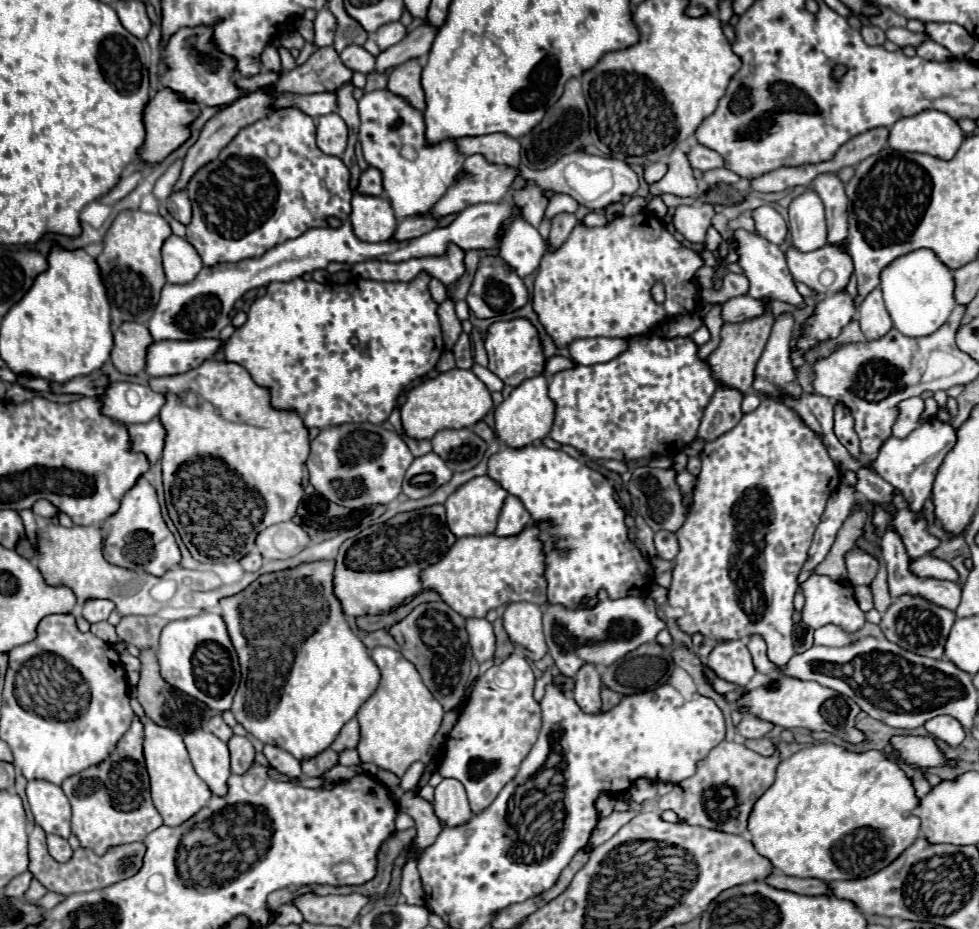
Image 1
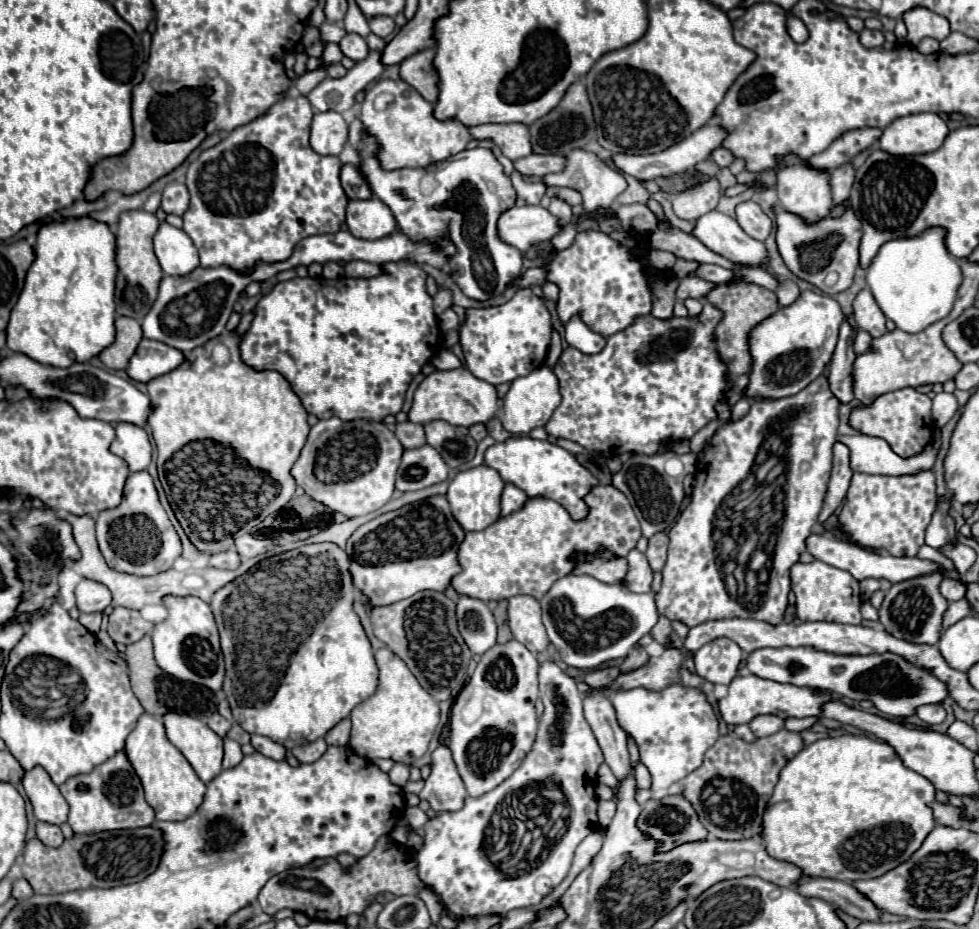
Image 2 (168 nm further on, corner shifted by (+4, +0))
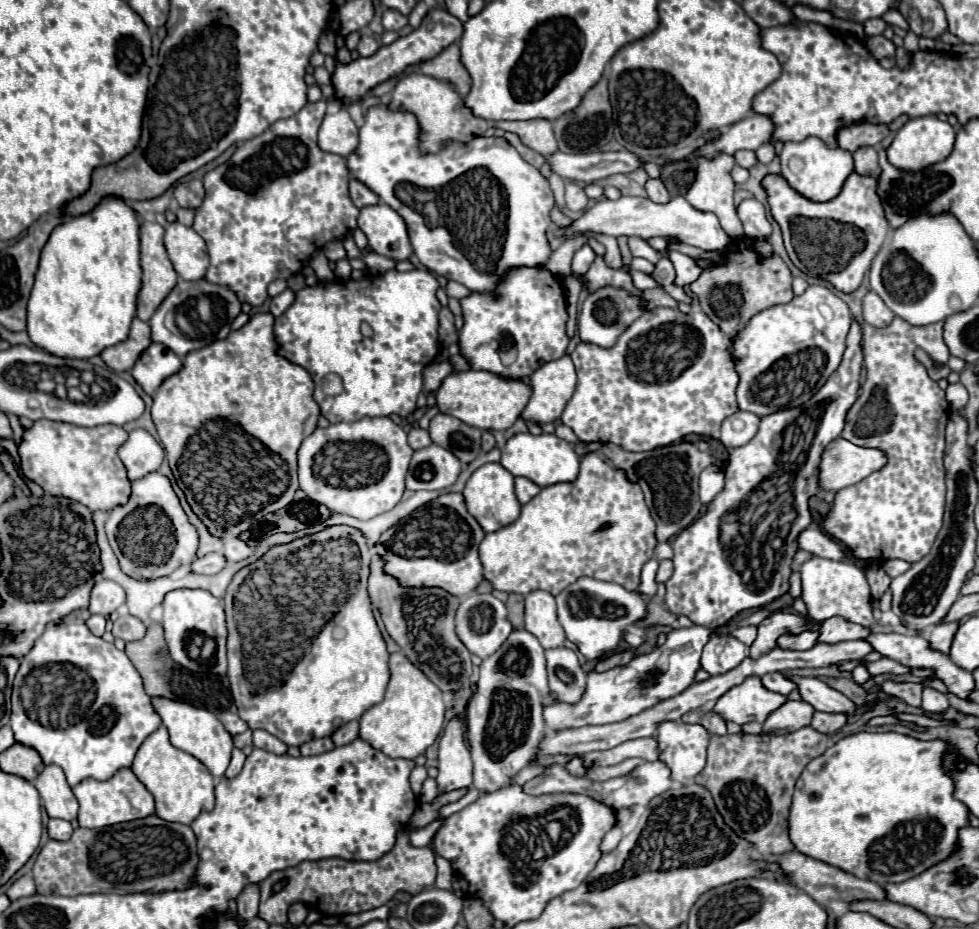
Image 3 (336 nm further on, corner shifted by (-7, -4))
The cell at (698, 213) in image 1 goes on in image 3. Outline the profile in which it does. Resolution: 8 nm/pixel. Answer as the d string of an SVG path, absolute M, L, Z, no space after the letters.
M719 155L715 157L713 161L707 161L707 159L697 159L697 177L695 177L695 183L691 185L691 189L687 191L685 199L699 211L709 211L709 213L715 213L721 221L721 227L727 231L727 235L731 235L733 239L743 239L743 225L739 223L739 217L737 217L737 211L735 211L735 205L733 205L733 189L735 189L735 183L729 175L729 171L733 169L735 165L735 159L731 155Z

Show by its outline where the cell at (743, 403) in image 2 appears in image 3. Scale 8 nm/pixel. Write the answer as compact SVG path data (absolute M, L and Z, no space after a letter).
M737 411L735 415L723 421L719 441L725 445L725 449L741 447L757 433L757 427L759 427L757 415L751 415L749 411Z

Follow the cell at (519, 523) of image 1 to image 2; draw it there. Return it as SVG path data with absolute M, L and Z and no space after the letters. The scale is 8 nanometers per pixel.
M506 483L504 493L502 493L502 515L506 517L506 515L518 511L526 503L526 499L528 499L528 495L522 489L518 489L512 483Z

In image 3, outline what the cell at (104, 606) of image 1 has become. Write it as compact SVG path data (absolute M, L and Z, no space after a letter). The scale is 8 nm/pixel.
M99 579L91 591L89 611L109 617L123 603L125 603L125 591L115 581Z

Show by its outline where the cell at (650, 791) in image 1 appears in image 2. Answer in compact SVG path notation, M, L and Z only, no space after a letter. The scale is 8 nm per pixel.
M638 761L638 765L636 765L636 769L634 769L634 773L636 773L636 781L638 781L638 789L650 789L650 773L648 773L648 769Z

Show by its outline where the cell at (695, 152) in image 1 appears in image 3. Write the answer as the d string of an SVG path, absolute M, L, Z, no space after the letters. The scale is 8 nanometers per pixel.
M737 151L733 157L735 157L737 165L741 165L741 167L745 167L745 169L749 169L749 167L753 167L753 165L757 163L755 151Z

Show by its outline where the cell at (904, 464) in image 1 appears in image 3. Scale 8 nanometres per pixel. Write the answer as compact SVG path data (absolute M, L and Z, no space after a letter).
M839 437L823 453L819 483L827 491L839 491L859 483L861 479L883 469L885 465L887 455L883 455L883 451L859 447Z

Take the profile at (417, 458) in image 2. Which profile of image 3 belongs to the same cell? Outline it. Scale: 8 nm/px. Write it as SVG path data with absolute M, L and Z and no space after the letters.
M429 445L413 453L409 471L407 471L407 489L411 491L433 491L451 487L461 471L461 463L451 451Z

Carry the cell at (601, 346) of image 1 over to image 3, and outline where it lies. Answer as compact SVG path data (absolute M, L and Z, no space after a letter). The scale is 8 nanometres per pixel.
M603 287L595 293L591 293L585 303L583 303L583 311L579 315L579 337L585 343L593 343L599 347L613 347L619 339L619 335L643 313L643 309L639 307L639 299L631 297L627 291L623 289L615 289L615 287Z

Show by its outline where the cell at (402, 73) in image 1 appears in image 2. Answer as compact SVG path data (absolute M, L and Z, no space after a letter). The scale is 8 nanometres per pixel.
M424 49L400 63L400 79L416 87L424 99L436 103L438 99L438 73L434 69L434 49Z

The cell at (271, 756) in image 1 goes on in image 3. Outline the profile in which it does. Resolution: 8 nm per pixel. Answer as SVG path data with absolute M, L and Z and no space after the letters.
M263 729L253 731L253 745L259 747L259 749L265 749L265 751L271 751L275 755L285 755L287 753L287 745L283 741L279 741L275 735L271 735Z

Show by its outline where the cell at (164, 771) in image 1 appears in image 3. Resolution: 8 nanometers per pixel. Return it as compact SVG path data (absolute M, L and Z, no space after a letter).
M163 725L157 731L153 731L141 743L131 769L139 777L139 781L155 797L157 815L165 821L189 825L203 811L211 811L213 805L215 805L215 795L213 795L215 783L213 783L211 773L207 771L207 767L199 759L195 759L193 755L173 747L171 741L169 741L169 733Z

